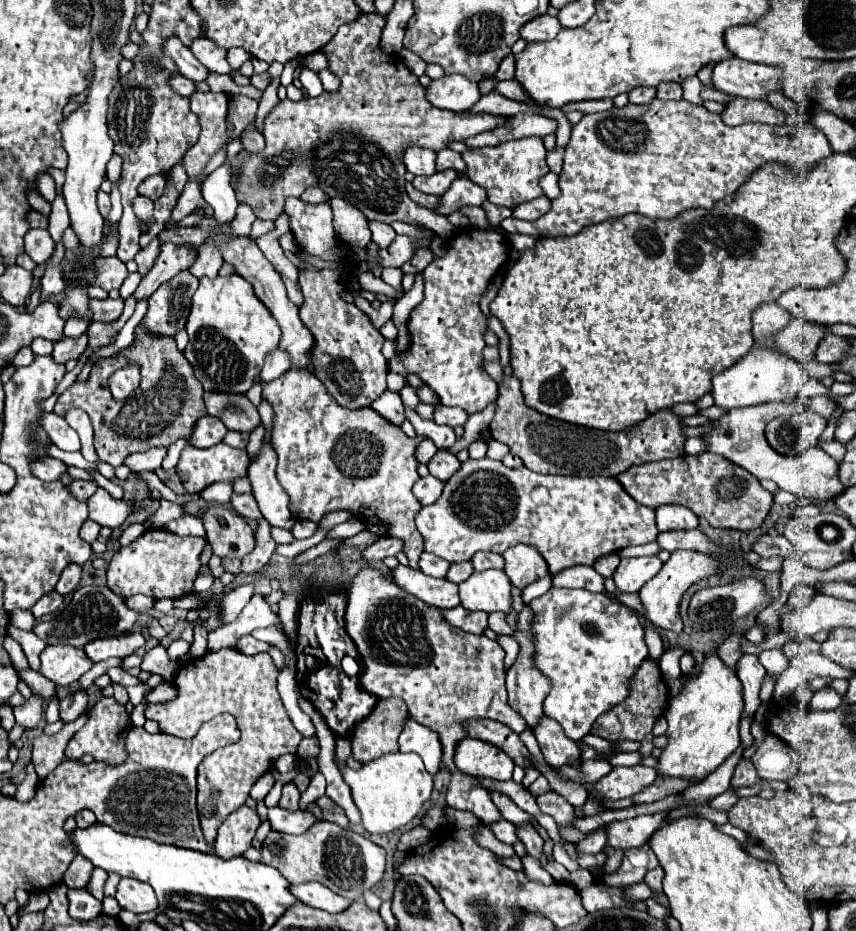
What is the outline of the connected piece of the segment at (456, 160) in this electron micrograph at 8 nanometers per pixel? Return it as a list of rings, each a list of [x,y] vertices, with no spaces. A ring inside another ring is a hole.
[[[442,149],[438,151],[438,159],[436,159],[436,169],[438,171],[444,171],[444,169],[454,169],[458,173],[464,173],[466,171],[466,163],[462,159],[460,153],[452,151],[452,149]]]

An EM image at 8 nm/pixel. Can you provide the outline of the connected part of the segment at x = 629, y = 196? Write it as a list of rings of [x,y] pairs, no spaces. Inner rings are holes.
[[[654,97],[652,103],[636,107],[628,103],[626,107],[590,113],[584,115],[580,123],[572,127],[570,143],[564,153],[564,169],[560,173],[560,197],[552,199],[548,213],[536,221],[516,221],[508,217],[504,229],[508,233],[524,233],[536,239],[544,237],[564,237],[576,235],[582,227],[602,223],[612,217],[622,217],[628,213],[642,213],[650,219],[672,219],[690,209],[712,209],[714,203],[732,195],[748,175],[768,161],[780,161],[796,167],[796,173],[808,171],[818,159],[832,153],[832,147],[824,133],[814,125],[762,125],[762,123],[744,123],[738,127],[728,127],[722,123],[720,115],[710,113],[706,107],[680,101],[662,101]]]

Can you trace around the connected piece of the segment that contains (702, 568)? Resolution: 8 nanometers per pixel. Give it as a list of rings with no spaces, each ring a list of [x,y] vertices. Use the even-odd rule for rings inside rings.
[[[672,551],[670,559],[662,565],[662,569],[658,571],[658,575],[654,575],[648,583],[644,583],[644,587],[638,591],[640,603],[646,609],[646,621],[660,631],[674,631],[680,633],[682,631],[682,619],[678,615],[678,605],[680,605],[680,597],[682,593],[692,585],[698,583],[704,577],[710,577],[718,571],[718,561],[712,559],[706,553],[696,553],[696,551]]]

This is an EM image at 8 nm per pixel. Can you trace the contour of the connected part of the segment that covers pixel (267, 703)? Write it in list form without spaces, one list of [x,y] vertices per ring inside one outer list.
[[[220,649],[220,651],[210,651],[200,659],[190,659],[184,663],[174,679],[174,685],[178,689],[178,697],[170,703],[152,703],[146,709],[146,719],[154,719],[160,723],[160,731],[168,735],[176,735],[186,739],[186,733],[196,733],[206,721],[214,719],[220,713],[230,713],[238,721],[238,729],[242,733],[240,741],[226,745],[222,749],[216,749],[210,753],[198,767],[198,813],[200,813],[200,825],[204,839],[210,847],[214,847],[218,827],[222,821],[236,811],[240,805],[246,803],[250,787],[254,781],[264,775],[270,765],[284,753],[296,753],[298,743],[302,741],[302,735],[294,729],[292,721],[288,719],[288,713],[284,711],[284,705],[280,703],[280,695],[276,691],[276,675],[278,667],[274,665],[272,657],[268,653],[258,653],[258,655],[244,655],[238,649]]]

